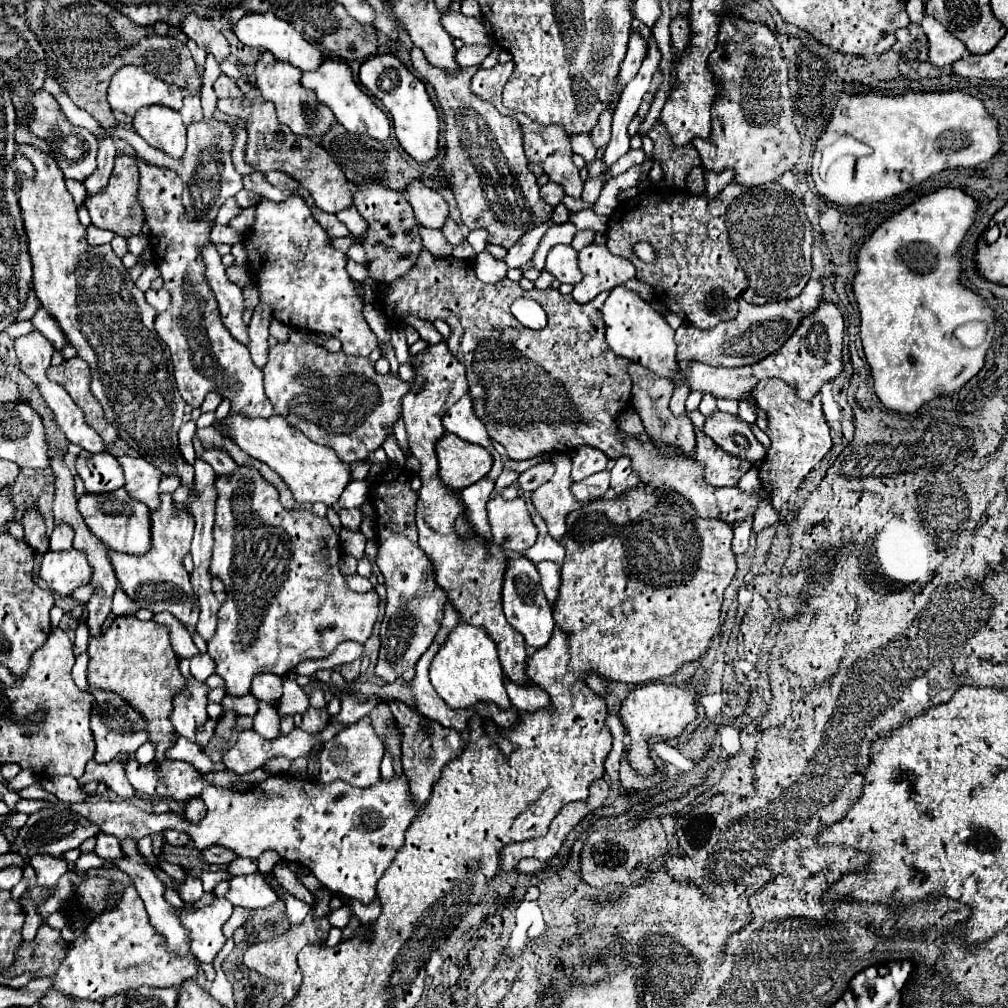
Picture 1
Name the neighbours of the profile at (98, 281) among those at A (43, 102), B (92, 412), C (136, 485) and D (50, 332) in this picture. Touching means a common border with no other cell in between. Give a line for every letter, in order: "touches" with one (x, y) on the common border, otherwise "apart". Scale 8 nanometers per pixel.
A: touches (59, 167)
B: touches (96, 398)
C: touches (145, 459)
D: touches (56, 323)

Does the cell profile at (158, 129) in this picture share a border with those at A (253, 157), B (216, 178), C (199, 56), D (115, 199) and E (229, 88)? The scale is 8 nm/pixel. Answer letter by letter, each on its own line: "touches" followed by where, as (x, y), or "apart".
A: apart
B: touches (163, 150)
C: apart
D: apart
E: apart

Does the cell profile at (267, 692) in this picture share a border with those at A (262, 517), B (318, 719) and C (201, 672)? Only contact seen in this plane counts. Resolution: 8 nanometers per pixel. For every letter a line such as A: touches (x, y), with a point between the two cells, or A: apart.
A: touches (259, 674)
B: apart
C: apart

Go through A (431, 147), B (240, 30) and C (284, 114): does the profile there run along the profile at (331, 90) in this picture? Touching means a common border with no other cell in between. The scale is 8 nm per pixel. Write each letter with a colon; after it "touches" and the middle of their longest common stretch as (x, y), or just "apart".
A: touches (376, 101)
B: touches (317, 68)
C: touches (316, 97)

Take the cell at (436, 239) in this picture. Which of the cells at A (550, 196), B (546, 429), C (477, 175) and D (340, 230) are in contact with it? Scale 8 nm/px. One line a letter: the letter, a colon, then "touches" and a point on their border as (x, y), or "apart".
A: apart
B: touches (436, 255)
C: apart
D: apart

